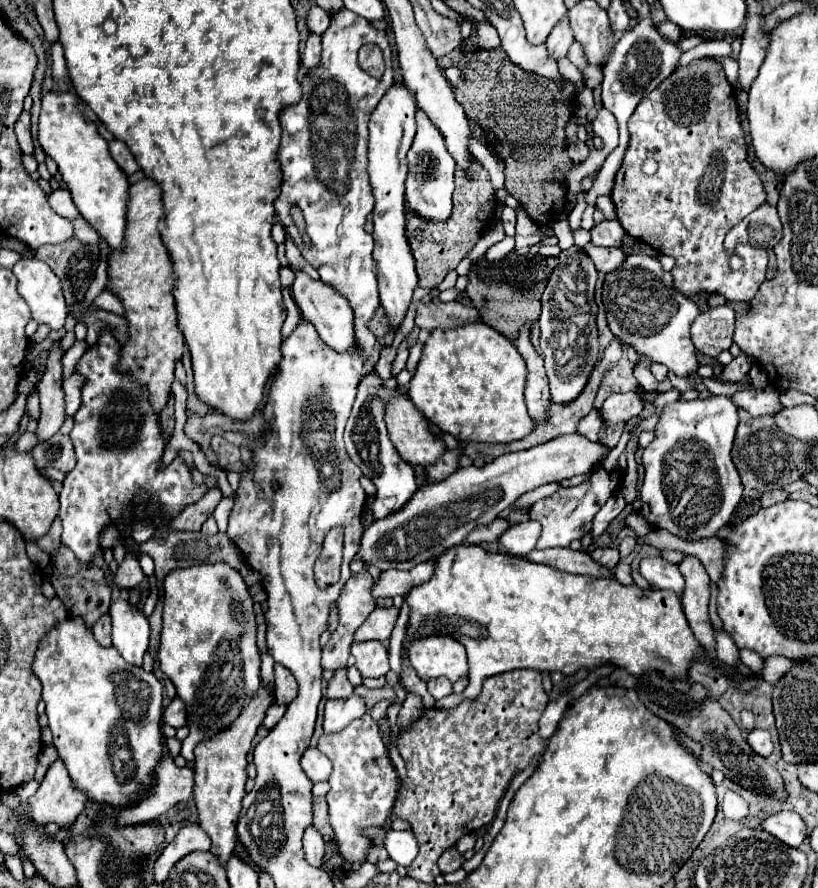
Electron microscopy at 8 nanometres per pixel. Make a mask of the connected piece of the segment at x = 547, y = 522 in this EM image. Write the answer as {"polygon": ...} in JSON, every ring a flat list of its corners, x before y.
{"polygon":[[600,465,592,469,588,481,580,483,578,487,560,487,554,495,536,501,528,515,530,519,538,521,542,525,542,535,538,539,536,549,548,549,548,547,568,547,574,539,582,539,592,529,594,515,600,511,600,507,608,501,608,497,620,489,624,473,622,471,606,471]]}

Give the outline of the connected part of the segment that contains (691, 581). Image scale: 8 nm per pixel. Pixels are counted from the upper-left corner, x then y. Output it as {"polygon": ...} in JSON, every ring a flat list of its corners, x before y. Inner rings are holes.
{"polygon":[[686,555,684,561,678,565,686,587,682,593,682,607,686,613,686,619,690,623,690,629,694,631,696,639,706,647,708,651,714,649,714,629,708,615,708,599,710,599,710,577,700,563,698,557]]}

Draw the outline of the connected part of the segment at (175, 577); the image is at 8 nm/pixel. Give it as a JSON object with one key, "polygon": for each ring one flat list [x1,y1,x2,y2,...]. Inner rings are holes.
{"polygon":[[214,563,214,565,194,565,194,567,188,567,188,569,174,569,172,573,168,573,168,577,164,579,164,629,162,629,162,639,160,639,160,653,158,653,158,659,160,659,160,669,170,677,170,681,176,685,176,691,178,691,178,697,186,703,186,709,188,709,188,729,190,729,190,735,184,739,182,743,182,751,180,755,192,763,194,761,194,747,204,741,204,739,210,739,212,735,216,735,218,731,226,729,240,713,240,709,250,701,250,697,256,693,256,689,260,687,260,655,258,655,258,647,256,647,256,619,254,619,254,601,248,593,248,587,244,583,244,579,240,577,238,571,234,571,232,567,228,567,226,563]]}

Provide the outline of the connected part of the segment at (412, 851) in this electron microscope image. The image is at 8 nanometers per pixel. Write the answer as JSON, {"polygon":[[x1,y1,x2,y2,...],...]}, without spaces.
{"polygon":[[388,829,384,845,386,845,389,857,403,867,410,865,418,855,418,851,416,851,418,849,416,847,416,837,414,837,412,831]]}

